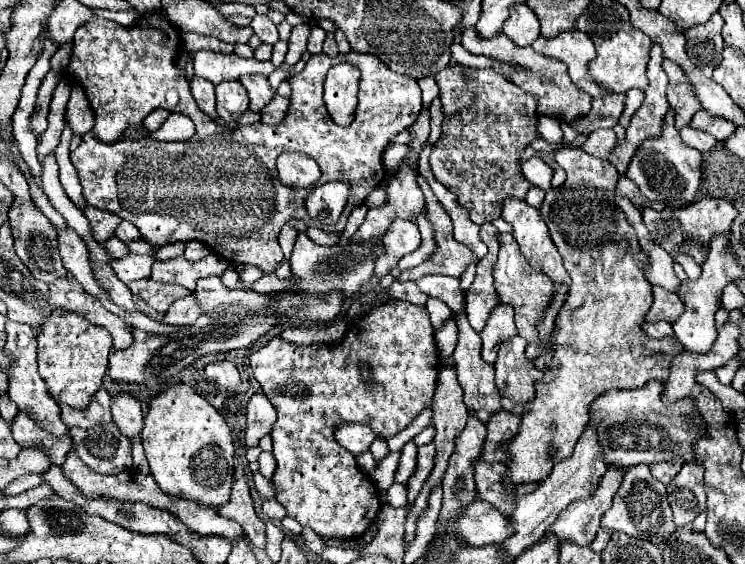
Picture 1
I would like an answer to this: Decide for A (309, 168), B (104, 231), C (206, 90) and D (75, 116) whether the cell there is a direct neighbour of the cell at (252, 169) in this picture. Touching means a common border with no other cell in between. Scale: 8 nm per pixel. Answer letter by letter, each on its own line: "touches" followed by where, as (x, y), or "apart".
A: touches (300, 152)
B: touches (104, 210)
C: touches (197, 104)
D: touches (89, 105)

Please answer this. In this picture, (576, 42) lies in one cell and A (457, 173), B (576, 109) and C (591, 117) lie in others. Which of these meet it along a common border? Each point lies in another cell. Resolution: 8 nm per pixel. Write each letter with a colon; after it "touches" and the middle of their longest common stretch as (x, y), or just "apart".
A: apart
B: touches (567, 70)
C: touches (600, 95)

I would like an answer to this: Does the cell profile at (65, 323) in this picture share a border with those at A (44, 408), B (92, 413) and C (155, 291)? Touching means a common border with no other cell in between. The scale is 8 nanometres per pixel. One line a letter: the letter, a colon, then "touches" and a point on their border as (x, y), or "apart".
A: touches (41, 375)
B: touches (86, 407)
C: apart

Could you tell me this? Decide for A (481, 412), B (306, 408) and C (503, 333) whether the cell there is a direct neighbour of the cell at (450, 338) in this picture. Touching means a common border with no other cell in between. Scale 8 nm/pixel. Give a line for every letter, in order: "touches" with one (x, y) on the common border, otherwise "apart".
A: touches (457, 337)
B: touches (436, 347)
C: apart

